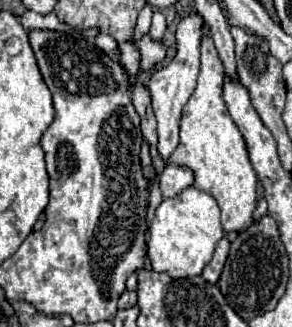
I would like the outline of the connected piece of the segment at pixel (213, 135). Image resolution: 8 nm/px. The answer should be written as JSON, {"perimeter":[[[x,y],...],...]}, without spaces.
{"perimeter":[[[206,35],[200,47],[200,73],[198,85],[182,109],[180,121],[180,143],[170,155],[170,165],[184,165],[194,173],[194,187],[210,193],[220,211],[222,211],[222,227],[226,233],[242,231],[252,223],[252,213],[256,209],[256,173],[250,165],[246,143],[238,127],[234,125],[226,103],[222,99],[224,87],[224,69],[218,59],[216,47]]]}

